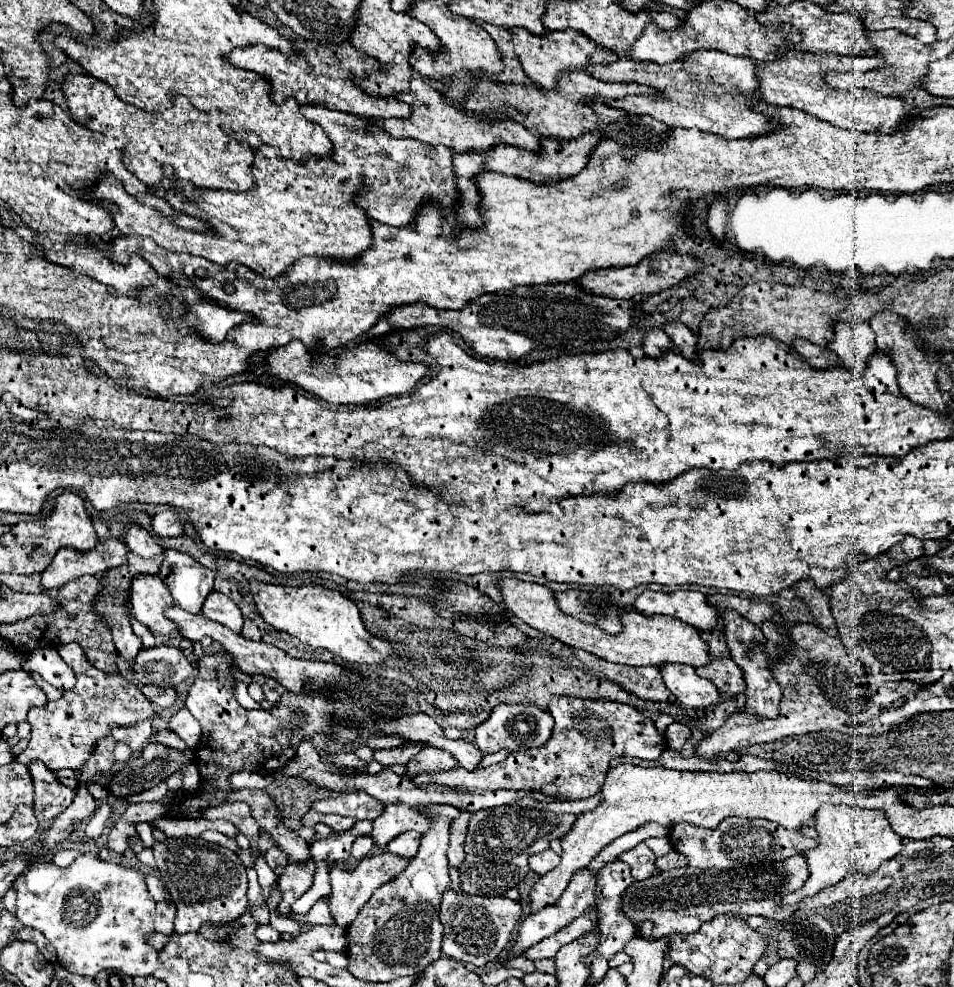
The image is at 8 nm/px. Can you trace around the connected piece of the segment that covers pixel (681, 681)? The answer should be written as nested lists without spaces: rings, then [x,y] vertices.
[[[663,665],[661,677],[669,691],[685,707],[711,707],[719,701],[717,687],[699,677],[691,665]]]

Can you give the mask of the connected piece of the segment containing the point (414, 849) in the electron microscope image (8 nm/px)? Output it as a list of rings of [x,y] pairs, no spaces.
[[[417,831],[403,833],[401,837],[395,837],[393,841],[389,841],[387,851],[393,855],[399,855],[399,857],[414,858],[419,849],[419,837],[421,837],[421,833]]]

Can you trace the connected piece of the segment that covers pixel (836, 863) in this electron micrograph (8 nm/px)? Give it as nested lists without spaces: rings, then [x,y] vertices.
[[[823,805],[815,813],[817,831],[817,847],[807,851],[807,865],[809,865],[809,879],[807,883],[789,895],[785,895],[785,903],[795,903],[807,895],[819,893],[823,887],[831,887],[839,883],[845,875],[859,871],[859,873],[873,873],[879,869],[881,861],[895,857],[903,845],[901,837],[891,829],[887,815],[883,811],[865,811],[853,807],[839,807],[839,805]]]

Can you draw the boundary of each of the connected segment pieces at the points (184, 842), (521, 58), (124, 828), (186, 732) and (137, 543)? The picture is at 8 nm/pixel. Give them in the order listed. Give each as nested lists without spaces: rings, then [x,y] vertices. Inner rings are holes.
[[[179,837],[153,843],[153,853],[171,901],[177,905],[175,933],[197,933],[203,925],[221,927],[245,913],[247,875],[233,851],[205,843],[199,837]]]
[[[515,27],[515,29],[511,29],[511,33],[513,33],[515,57],[521,63],[521,69],[533,83],[537,83],[545,89],[551,89],[553,83],[557,83],[557,77],[561,71],[587,71],[595,63],[609,65],[619,59],[611,49],[597,45],[593,39],[585,37],[583,33],[577,33],[575,29],[547,31],[545,35],[533,35],[527,29]]]
[[[119,821],[111,833],[109,833],[109,849],[113,851],[127,851],[129,845],[127,845],[127,839],[129,837],[137,837],[137,831],[135,831],[135,825],[133,823],[127,823],[127,821]]]
[[[187,709],[177,711],[177,713],[169,719],[167,727],[169,727],[177,737],[181,737],[187,747],[197,747],[197,741],[199,741],[199,737],[201,737],[201,727],[199,727],[199,721],[197,721]]]
[[[127,523],[125,533],[123,533],[123,541],[127,543],[127,547],[141,555],[141,557],[153,557],[153,555],[161,555],[163,547],[159,547],[153,539],[153,535],[149,533],[149,529],[137,525],[137,523]]]

